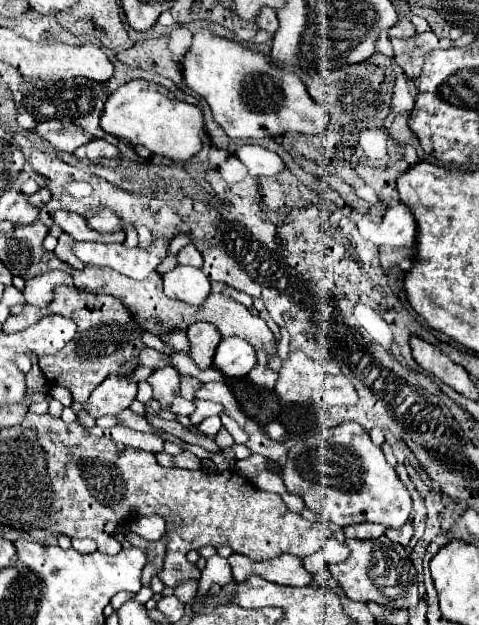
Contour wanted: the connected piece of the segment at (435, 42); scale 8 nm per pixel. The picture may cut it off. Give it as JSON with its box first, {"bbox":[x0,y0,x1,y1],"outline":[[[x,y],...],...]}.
{"bbox":[392,32,452,80],"outline":[[[424,32],[424,34],[416,34],[414,38],[408,38],[408,40],[392,38],[392,46],[394,46],[396,64],[404,70],[408,80],[416,80],[420,76],[420,70],[424,64],[424,54],[432,52],[436,48],[450,48],[452,40],[448,40],[448,38],[440,40],[434,32]]]}

